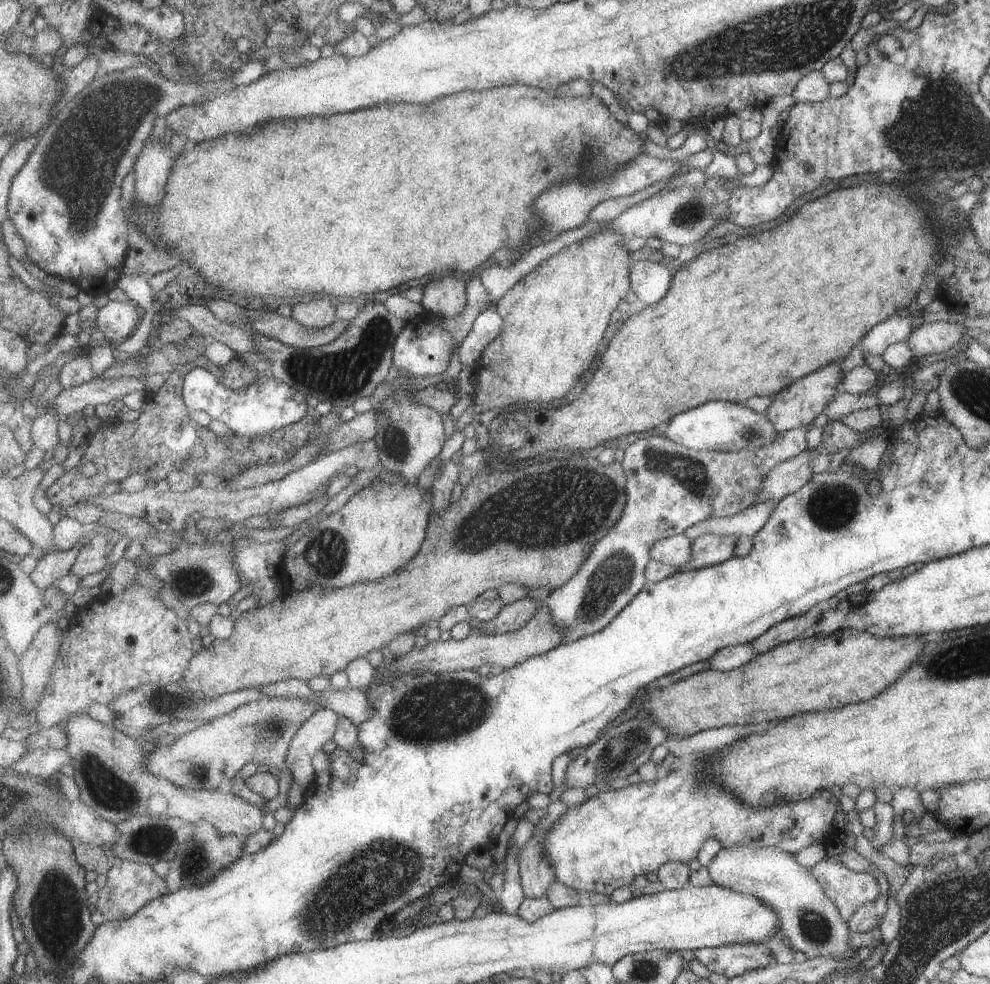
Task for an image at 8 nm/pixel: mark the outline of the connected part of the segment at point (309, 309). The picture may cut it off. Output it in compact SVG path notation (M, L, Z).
M328 296L298 303L293 310L293 317L307 327L323 329L340 320L338 305L333 298Z

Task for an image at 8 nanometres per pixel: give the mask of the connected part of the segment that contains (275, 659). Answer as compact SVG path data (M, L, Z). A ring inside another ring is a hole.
M582 454L580 456L572 456L572 458L568 458L568 460L552 460L552 462L538 462L538 464L534 464L534 466L530 466L530 468L524 468L524 470L516 470L516 472L500 472L500 466L494 466L491 470L486 471L486 474L475 474L472 478L472 481L464 488L464 493L459 501L453 503L448 510L444 510L444 512L440 512L440 514L433 514L431 517L431 524L430 528L428 528L428 538L426 542L424 542L424 546L422 550L418 552L418 555L412 559L412 562L406 566L406 568L402 568L396 572L396 574L392 576L388 576L388 578L382 578L382 580L376 580L376 582L360 582L358 584L348 587L342 588L334 588L334 590L330 590L330 588L324 588L324 586L314 586L308 588L308 590L296 591L291 589L285 596L280 596L276 602L272 602L272 604L266 604L266 606L262 606L260 603L256 606L256 608L252 608L249 611L241 613L240 616L235 618L236 623L236 630L234 630L234 634L230 636L230 638L217 638L214 640L214 643L210 646L206 646L204 648L198 648L198 652L194 658L192 658L192 662L190 664L190 668L188 668L186 674L184 674L183 683L186 688L190 688L192 692L198 692L198 694L202 694L202 698L206 698L206 700L214 700L214 698L220 698L220 696L224 696L224 694L228 694L229 692L234 691L241 691L242 689L261 689L263 686L268 686L269 684L276 684L277 682L282 682L283 680L290 680L290 679L300 679L301 681L310 682L312 678L316 678L316 676L334 676L334 674L338 674L338 672L346 671L348 666L352 664L352 662L360 657L368 657L374 651L381 651L386 648L386 646L390 646L400 634L406 634L410 632L422 632L424 624L428 624L428 622L436 622L441 620L448 614L450 608L460 605L472 605L476 603L476 600L484 594L484 592L488 592L488 590L498 590L498 588L502 588L502 586L506 586L506 584L514 584L519 583L527 586L529 588L551 588L552 592L562 588L562 586L566 586L572 578L576 576L577 570L580 570L582 564L584 564L587 560L587 556L591 554L591 551L596 547L596 544L604 538L608 532L615 526L616 523L619 522L620 516L624 513L624 506L626 506L626 498L627 498L627 481L626 481L626 474L624 474L624 467L623 463L619 461L614 461L612 464L608 464L608 466L604 466L604 464L600 464L598 460L594 460L594 458L582 458Z

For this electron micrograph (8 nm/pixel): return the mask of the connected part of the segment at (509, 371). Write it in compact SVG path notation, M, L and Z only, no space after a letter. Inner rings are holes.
M610 230L578 240L538 266L499 300L497 308L506 322L504 332L486 349L474 370L479 380L474 402L480 404L483 411L522 408L528 402L554 402L568 396L576 388L578 380L590 370L598 356L598 346L611 322L612 312L618 302L629 294L628 264L632 264L632 258L623 240L620 232Z

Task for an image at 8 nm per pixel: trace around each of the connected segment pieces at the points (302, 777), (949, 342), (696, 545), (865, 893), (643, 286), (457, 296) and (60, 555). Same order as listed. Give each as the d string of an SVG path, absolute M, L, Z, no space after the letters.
M322 709L301 728L291 744L288 765L299 784L307 793L316 785L314 756L324 750L326 742L335 740L342 714L332 709Z
M936 321L923 323L917 330L914 330L907 339L910 350L914 353L914 359L922 356L940 354L946 352L959 342L964 326L948 321Z
M704 534L692 542L692 560L682 566L682 570L706 568L715 564L722 564L734 557L735 536L718 536Z
M824 858L809 870L847 923L856 908L880 896L878 881L872 873L850 870L839 860Z
M638 260L632 266L632 294L644 300L646 306L656 304L666 296L672 276L667 264Z
M452 274L437 277L424 286L421 302L436 317L442 319L460 316L468 306L468 283Z
M78 543L70 551L60 550L42 557L31 574L34 582L46 592L58 580L62 580L72 573L72 568L76 566L84 547L84 544Z

